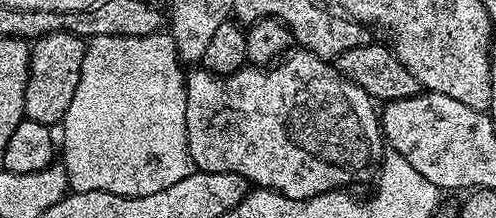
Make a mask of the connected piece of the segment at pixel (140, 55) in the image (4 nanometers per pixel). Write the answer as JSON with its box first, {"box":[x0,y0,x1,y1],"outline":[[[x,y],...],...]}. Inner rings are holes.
{"box":[60,32,193,198],"outline":[[[168,32],[149,34],[148,36],[96,36],[86,42],[84,60],[80,68],[80,84],[76,84],[76,92],[72,92],[72,104],[68,104],[68,112],[60,123],[60,165],[66,169],[66,175],[70,181],[69,189],[75,194],[84,192],[112,192],[129,198],[152,195],[154,192],[170,188],[185,176],[193,173],[193,162],[188,152],[187,142],[187,92],[184,70],[180,65],[180,59],[176,52],[176,44]],[[90,78],[94,78],[93,90],[89,86]]]}

